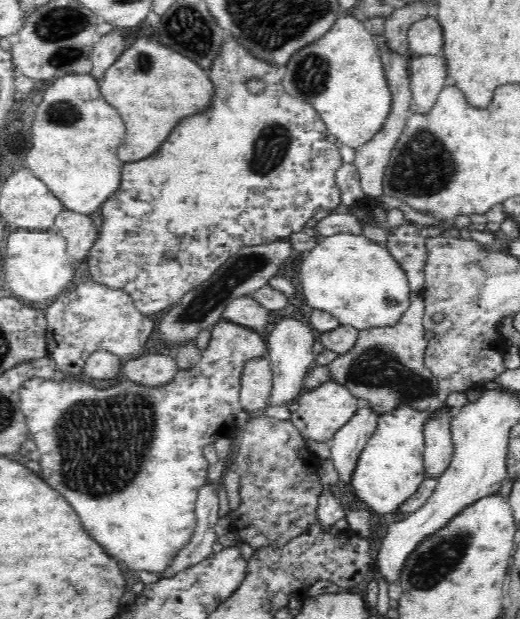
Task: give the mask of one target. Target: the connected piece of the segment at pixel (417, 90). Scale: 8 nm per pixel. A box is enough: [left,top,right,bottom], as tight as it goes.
[407,53,448,112]

